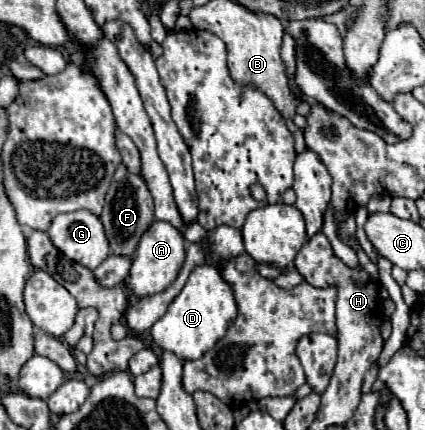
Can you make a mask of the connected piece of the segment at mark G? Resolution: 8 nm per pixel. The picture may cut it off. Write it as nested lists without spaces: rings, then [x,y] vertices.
[[[86,209],[58,215],[46,233],[56,249],[88,269],[96,269],[110,255],[100,217]]]

